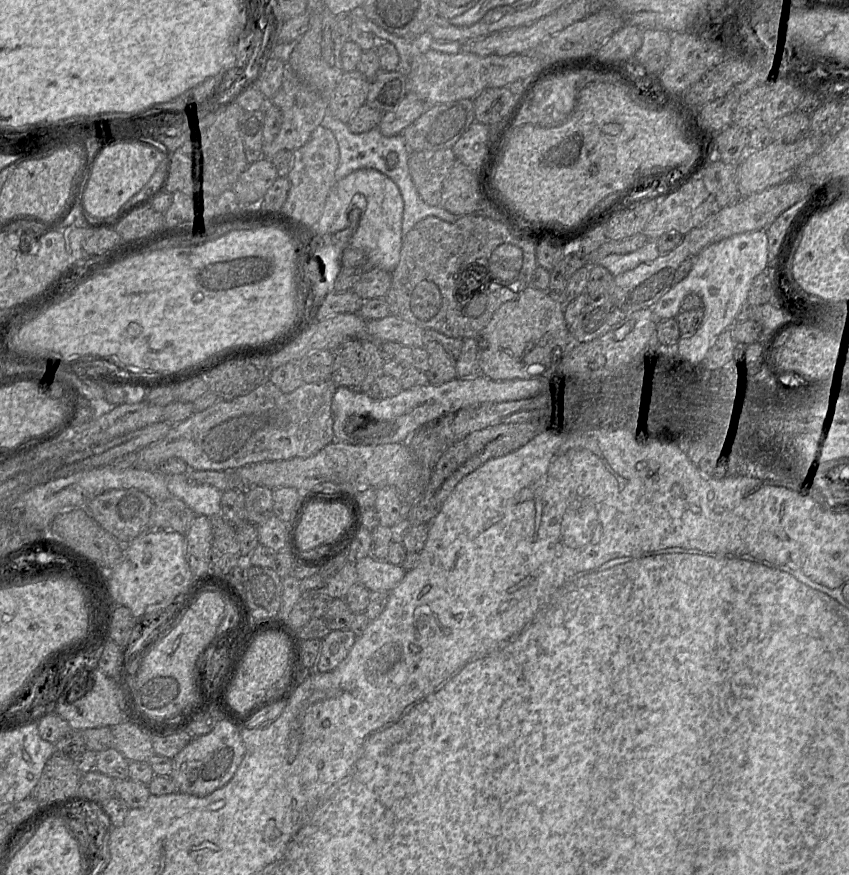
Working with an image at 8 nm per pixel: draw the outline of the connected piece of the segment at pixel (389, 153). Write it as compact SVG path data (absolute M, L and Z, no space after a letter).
M328 112L320 125L333 133L339 147L339 163L335 172L336 181L343 179L358 169L372 168L385 174L397 185L404 202L402 218L403 236L406 235L416 223L429 216L437 217L446 222L454 222L461 217L448 212L440 205L430 206L419 196L412 182L408 168L410 151L404 138L400 134L386 137L381 134L378 128L373 128L364 133L354 134L349 130L347 123L335 119Z

